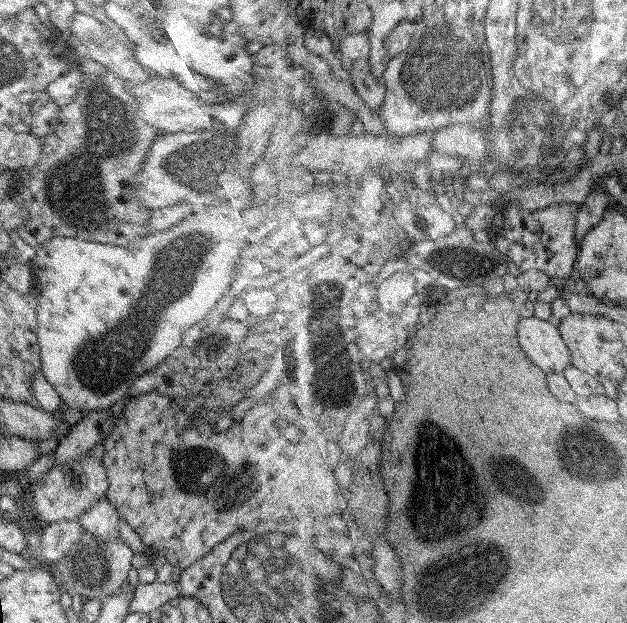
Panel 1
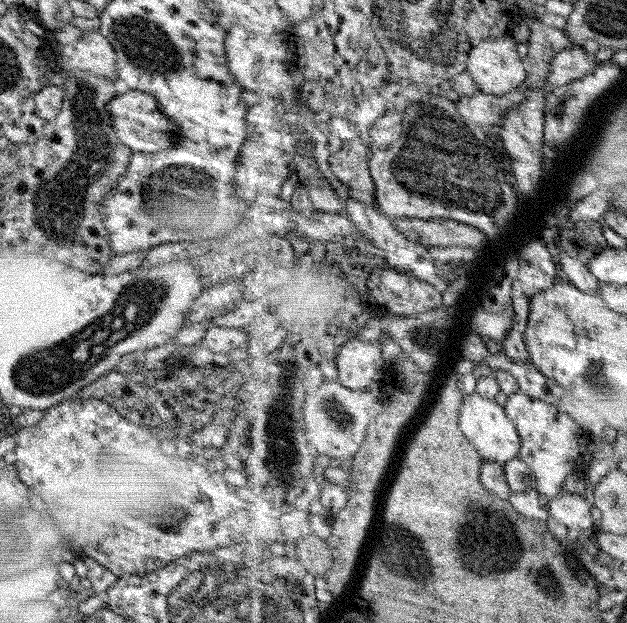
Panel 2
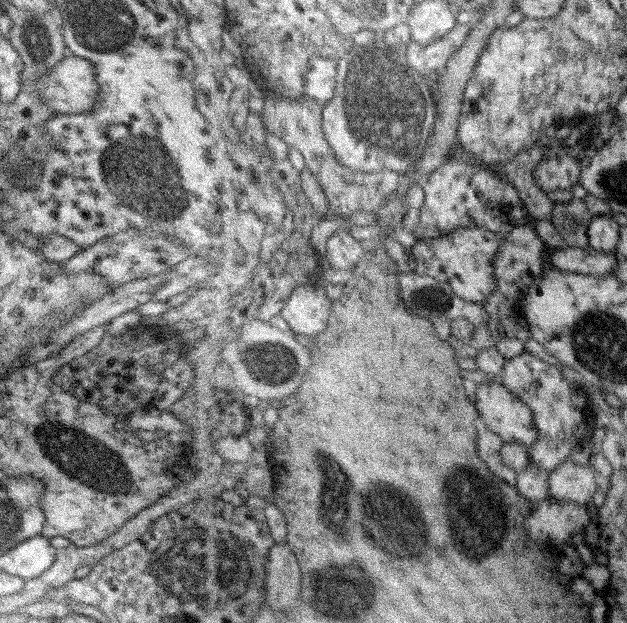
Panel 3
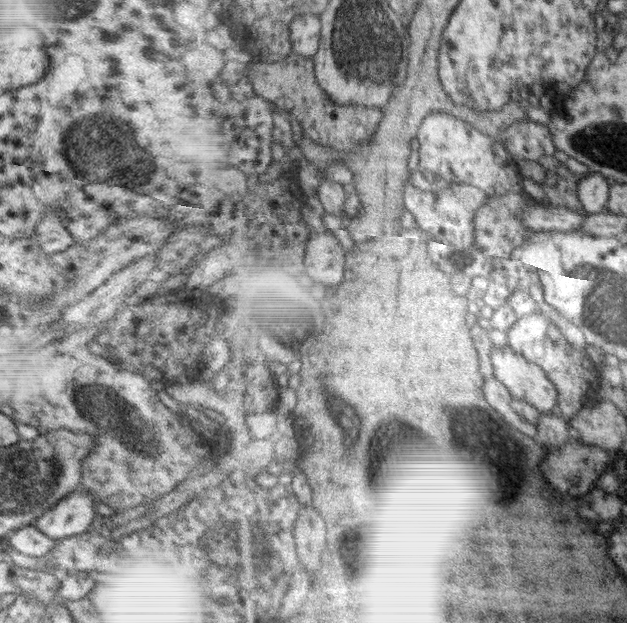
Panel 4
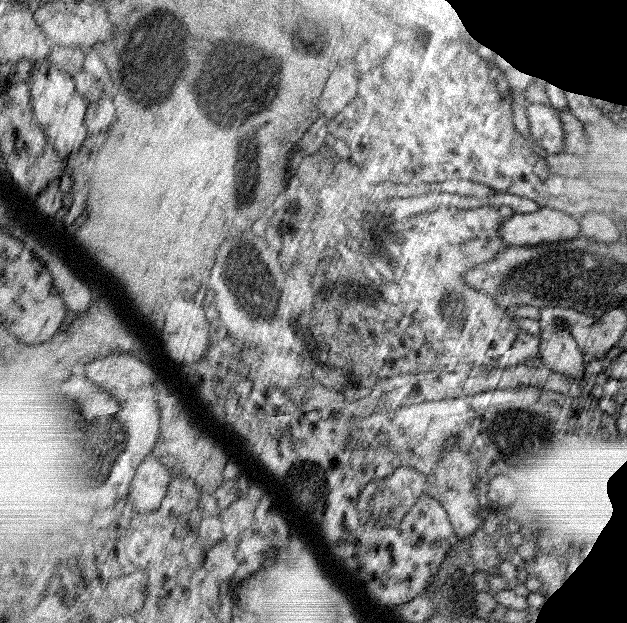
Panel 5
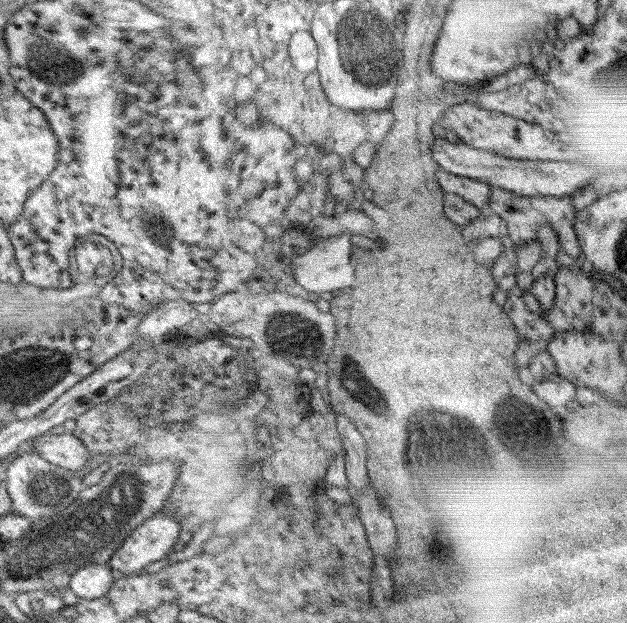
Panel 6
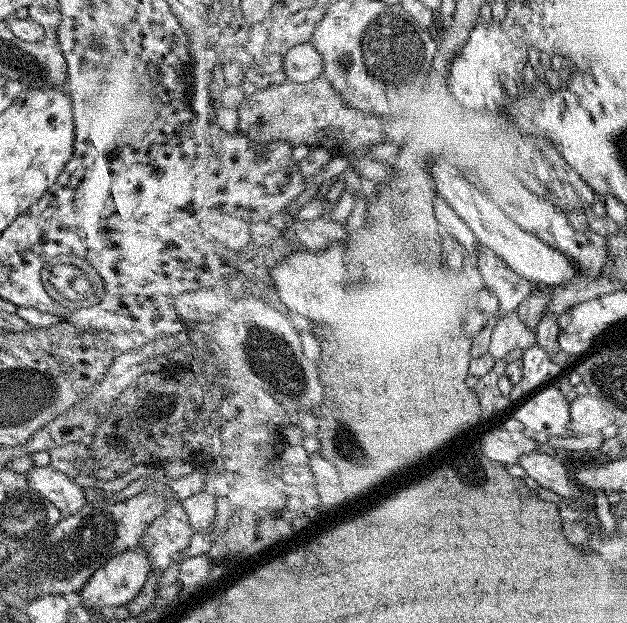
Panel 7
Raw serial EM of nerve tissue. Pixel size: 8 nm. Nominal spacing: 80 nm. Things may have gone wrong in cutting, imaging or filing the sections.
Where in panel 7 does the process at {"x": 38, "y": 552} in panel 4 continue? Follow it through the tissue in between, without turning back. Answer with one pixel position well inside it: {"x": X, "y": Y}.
{"x": 51, "y": 613}

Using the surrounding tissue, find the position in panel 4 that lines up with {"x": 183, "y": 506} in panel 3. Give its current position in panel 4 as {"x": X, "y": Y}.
{"x": 217, "y": 487}

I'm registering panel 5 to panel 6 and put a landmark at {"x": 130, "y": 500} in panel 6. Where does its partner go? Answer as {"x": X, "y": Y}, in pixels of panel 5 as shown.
{"x": 508, "y": 274}

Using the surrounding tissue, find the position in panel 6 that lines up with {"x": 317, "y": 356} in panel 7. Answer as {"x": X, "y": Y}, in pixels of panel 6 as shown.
{"x": 323, "y": 312}

